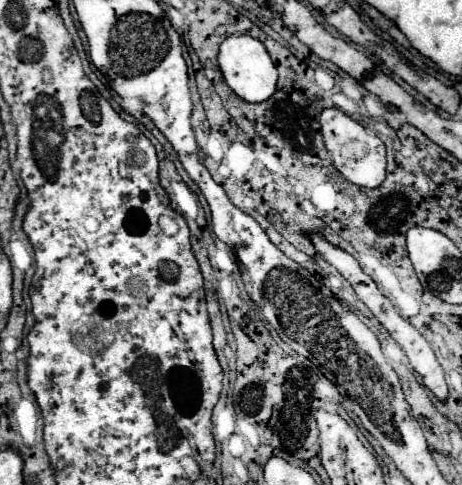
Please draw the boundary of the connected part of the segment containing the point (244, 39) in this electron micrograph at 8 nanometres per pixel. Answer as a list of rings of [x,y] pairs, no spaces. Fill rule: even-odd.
[[[240,35],[240,37],[226,37],[226,41],[222,41],[220,45],[220,53],[218,53],[218,67],[220,73],[224,77],[224,83],[244,101],[248,103],[262,103],[268,97],[272,97],[272,93],[276,91],[276,67],[270,59],[270,55],[266,53],[264,45],[258,39],[252,39],[250,35]]]

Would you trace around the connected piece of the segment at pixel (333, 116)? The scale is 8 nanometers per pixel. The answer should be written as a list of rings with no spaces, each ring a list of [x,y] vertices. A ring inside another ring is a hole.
[[[324,109],[320,115],[320,133],[324,137],[326,149],[332,155],[334,167],[342,173],[344,179],[348,179],[354,185],[374,189],[378,187],[386,177],[386,149],[384,143],[366,127],[356,123],[352,117],[342,113],[340,109]]]

